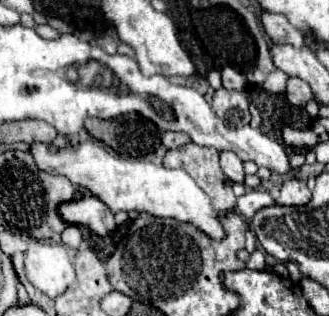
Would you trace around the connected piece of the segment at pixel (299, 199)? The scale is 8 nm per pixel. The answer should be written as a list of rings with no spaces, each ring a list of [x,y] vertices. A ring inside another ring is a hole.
[[[292,178],[292,180],[286,180],[282,184],[276,202],[282,206],[304,206],[310,202],[310,198],[312,198],[312,192],[306,186],[306,182]]]

